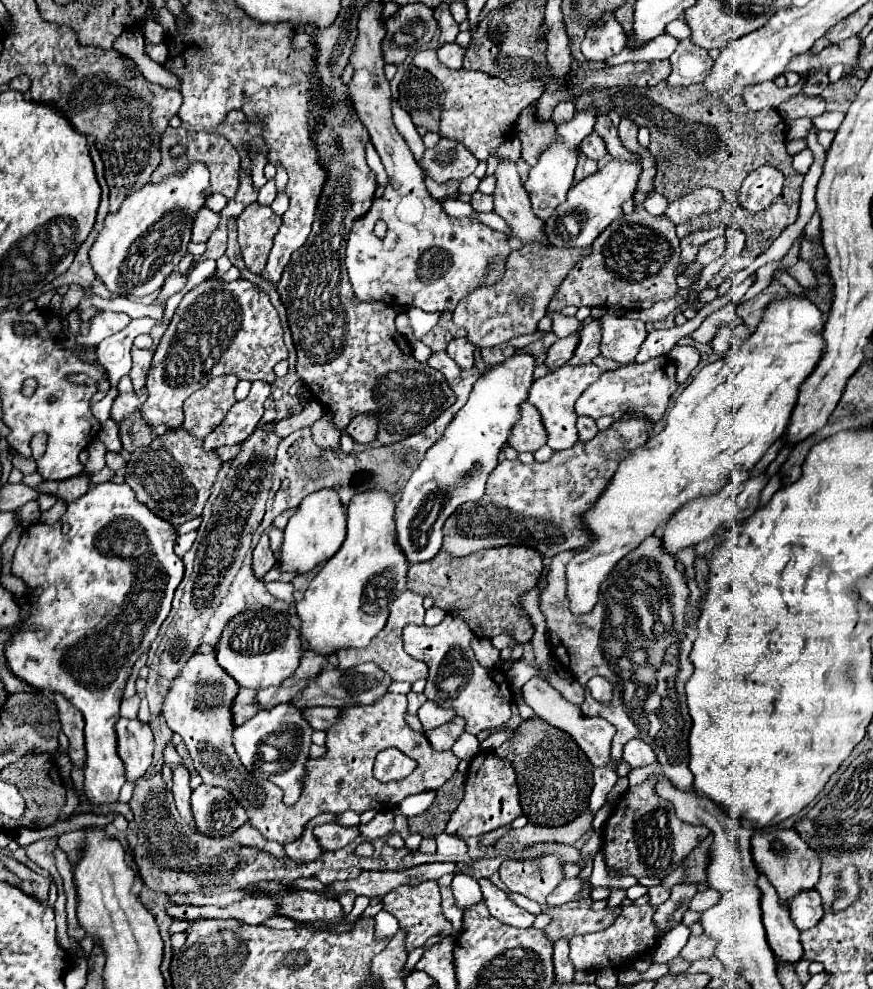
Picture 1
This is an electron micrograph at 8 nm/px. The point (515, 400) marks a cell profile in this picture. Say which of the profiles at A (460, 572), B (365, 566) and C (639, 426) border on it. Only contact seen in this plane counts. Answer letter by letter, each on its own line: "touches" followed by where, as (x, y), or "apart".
A: touches (427, 560)
B: touches (393, 536)
C: touches (465, 502)

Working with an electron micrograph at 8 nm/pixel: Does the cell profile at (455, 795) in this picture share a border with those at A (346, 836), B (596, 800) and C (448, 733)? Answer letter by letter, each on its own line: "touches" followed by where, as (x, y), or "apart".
A: apart
B: apart
C: apart

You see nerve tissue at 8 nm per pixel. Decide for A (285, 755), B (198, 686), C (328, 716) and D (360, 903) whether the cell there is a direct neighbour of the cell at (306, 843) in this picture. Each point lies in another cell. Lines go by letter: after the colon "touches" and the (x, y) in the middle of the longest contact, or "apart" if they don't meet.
A: apart
B: touches (302, 831)
C: apart
D: apart

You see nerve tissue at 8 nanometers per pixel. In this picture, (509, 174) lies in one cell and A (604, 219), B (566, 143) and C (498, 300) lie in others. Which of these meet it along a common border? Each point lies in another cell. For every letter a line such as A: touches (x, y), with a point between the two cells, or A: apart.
A: touches (545, 233)
B: touches (530, 204)
C: touches (533, 241)

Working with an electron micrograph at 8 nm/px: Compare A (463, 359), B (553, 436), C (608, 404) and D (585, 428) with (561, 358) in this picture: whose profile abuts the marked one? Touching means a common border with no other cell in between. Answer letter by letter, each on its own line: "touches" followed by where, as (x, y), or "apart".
A: apart
B: touches (559, 366)
C: apart
D: apart

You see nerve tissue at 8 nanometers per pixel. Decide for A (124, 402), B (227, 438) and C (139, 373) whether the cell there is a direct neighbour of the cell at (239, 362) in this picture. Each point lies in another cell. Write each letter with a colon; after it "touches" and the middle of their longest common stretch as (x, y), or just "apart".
A: touches (146, 397)
B: touches (262, 380)
C: touches (149, 368)

